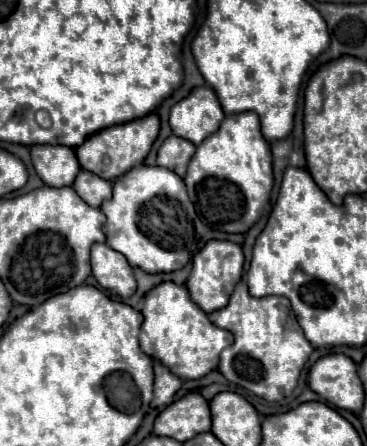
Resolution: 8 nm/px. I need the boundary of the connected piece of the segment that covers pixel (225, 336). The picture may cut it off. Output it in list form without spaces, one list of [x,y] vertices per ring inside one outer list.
[[[174,282],[158,284],[146,294],[142,316],[144,324],[140,330],[140,346],[144,354],[160,360],[172,374],[180,376],[180,380],[198,380],[216,370],[220,352],[234,340],[228,330],[222,330],[208,320],[206,312],[190,300],[190,294],[184,286]]]

